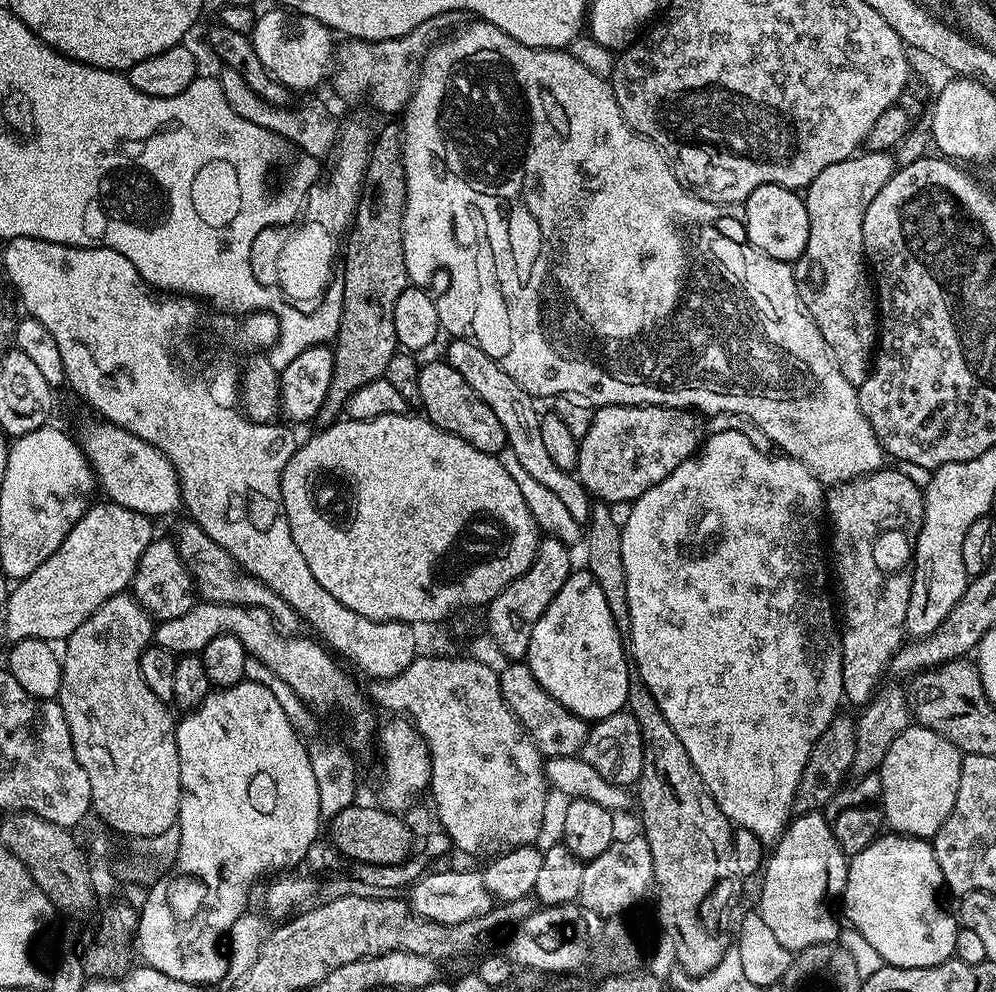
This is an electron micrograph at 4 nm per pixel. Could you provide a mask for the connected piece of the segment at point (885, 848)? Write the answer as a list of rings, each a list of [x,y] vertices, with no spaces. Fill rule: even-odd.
[[[881,834],[866,850],[847,861],[848,877],[843,882],[844,916],[851,927],[857,928],[878,950],[885,965],[894,968],[929,968],[953,959],[956,951],[956,933],[958,920],[940,905],[936,895],[944,884],[944,875],[938,866],[931,843],[927,839],[903,834]]]

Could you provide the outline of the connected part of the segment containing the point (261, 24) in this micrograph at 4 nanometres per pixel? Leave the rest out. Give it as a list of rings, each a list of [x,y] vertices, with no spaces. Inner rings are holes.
[[[261,11],[257,15],[250,29],[253,48],[269,75],[287,89],[304,92],[307,88],[316,88],[329,79],[334,68],[333,33],[309,16],[297,15],[292,18],[296,20],[284,20],[285,13],[280,12]]]

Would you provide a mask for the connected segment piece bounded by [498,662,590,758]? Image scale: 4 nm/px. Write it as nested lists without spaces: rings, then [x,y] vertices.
[[[512,662],[509,668],[500,668],[500,693],[508,709],[516,715],[524,731],[532,737],[532,742],[539,750],[541,757],[576,756],[583,749],[584,740],[588,737],[589,721],[566,710],[546,690],[540,688],[540,683],[532,679],[532,671],[527,663]]]

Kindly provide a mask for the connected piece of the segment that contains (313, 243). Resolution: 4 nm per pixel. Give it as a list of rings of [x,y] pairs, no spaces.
[[[307,221],[304,222],[304,225],[298,227],[298,224],[283,224],[283,225],[272,225],[268,227],[266,230],[260,231],[256,236],[254,242],[251,243],[251,248],[250,248],[250,262],[252,269],[254,271],[254,276],[257,284],[262,284],[262,285],[269,285],[270,282],[270,264],[276,263],[276,272],[278,275],[280,275],[280,280],[282,282],[282,288],[280,290],[281,294],[285,296],[285,298],[288,300],[286,301],[289,305],[292,305],[293,307],[296,308],[310,308],[313,307],[314,305],[319,303],[319,300],[324,294],[325,288],[328,287],[328,285],[331,283],[333,274],[332,273],[332,266],[334,264],[334,256],[338,254],[338,248],[336,252],[336,240],[337,237],[331,233],[331,232],[326,232],[324,226],[320,226],[317,223],[314,223],[312,221]]]

